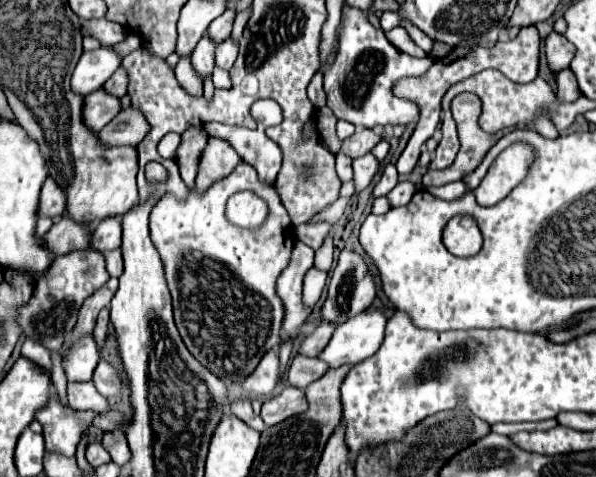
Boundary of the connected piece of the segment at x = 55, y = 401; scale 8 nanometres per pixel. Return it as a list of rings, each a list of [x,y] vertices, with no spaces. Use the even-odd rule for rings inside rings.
[[[51,388],[49,402],[35,414],[35,420],[43,426],[45,448],[49,452],[61,452],[65,456],[75,456],[75,448],[83,432],[93,424],[95,412],[79,412],[63,406]]]

